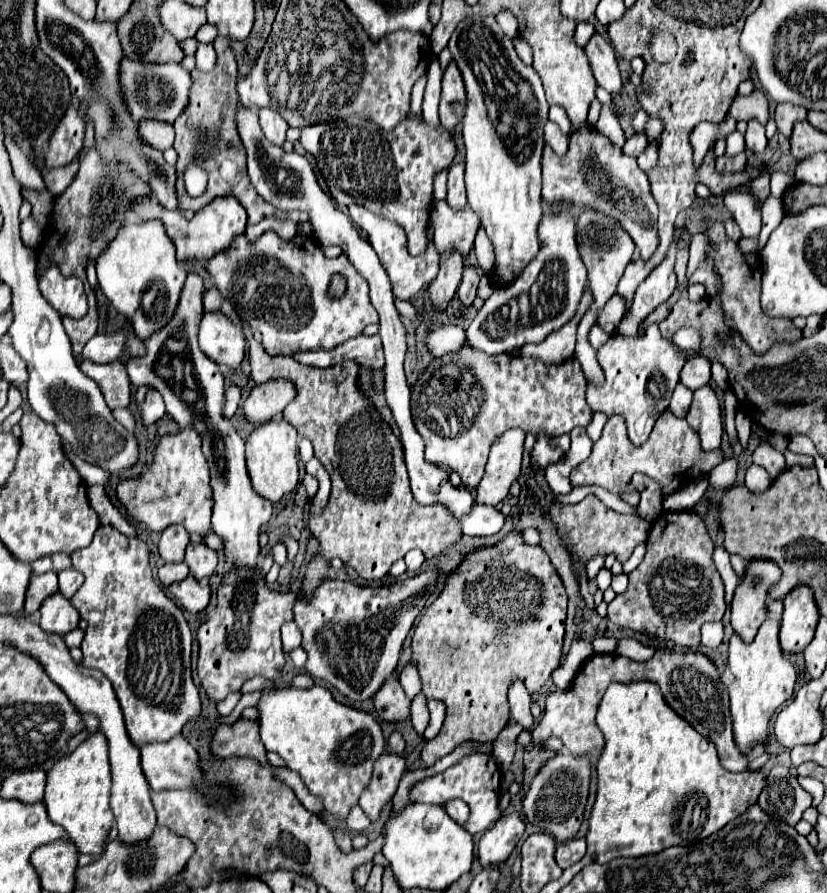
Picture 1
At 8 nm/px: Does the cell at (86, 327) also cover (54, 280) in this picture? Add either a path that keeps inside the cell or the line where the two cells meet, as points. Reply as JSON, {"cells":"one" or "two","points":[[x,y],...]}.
{"cells":"two","points":[[62,317],[81,319],[87,315],[88,298],[84,289],[84,282],[80,279],[79,276]]}

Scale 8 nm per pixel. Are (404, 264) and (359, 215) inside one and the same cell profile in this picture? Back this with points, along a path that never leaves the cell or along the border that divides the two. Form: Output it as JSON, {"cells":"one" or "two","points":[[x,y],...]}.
{"cells":"one","points":[[394,250]]}

